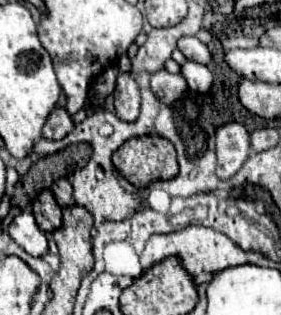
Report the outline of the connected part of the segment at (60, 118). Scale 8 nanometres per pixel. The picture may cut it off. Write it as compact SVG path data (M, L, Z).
M53 109L47 123L43 125L43 137L49 141L63 139L69 131L73 131L73 121L71 115L65 109Z

